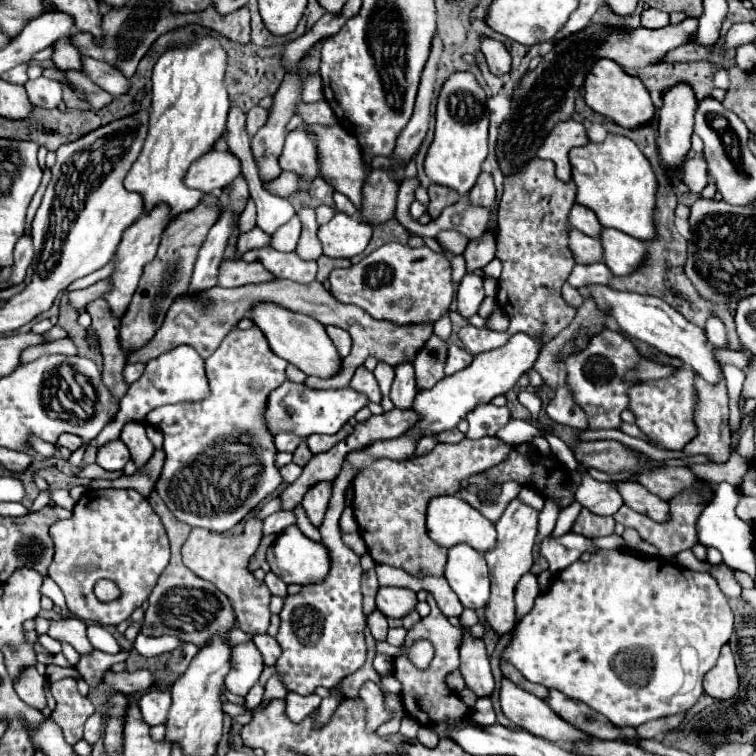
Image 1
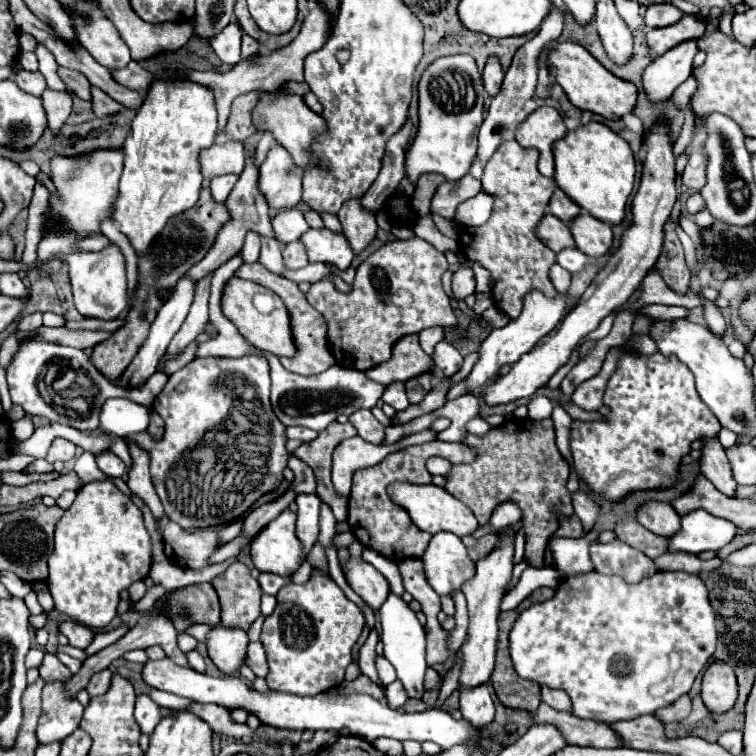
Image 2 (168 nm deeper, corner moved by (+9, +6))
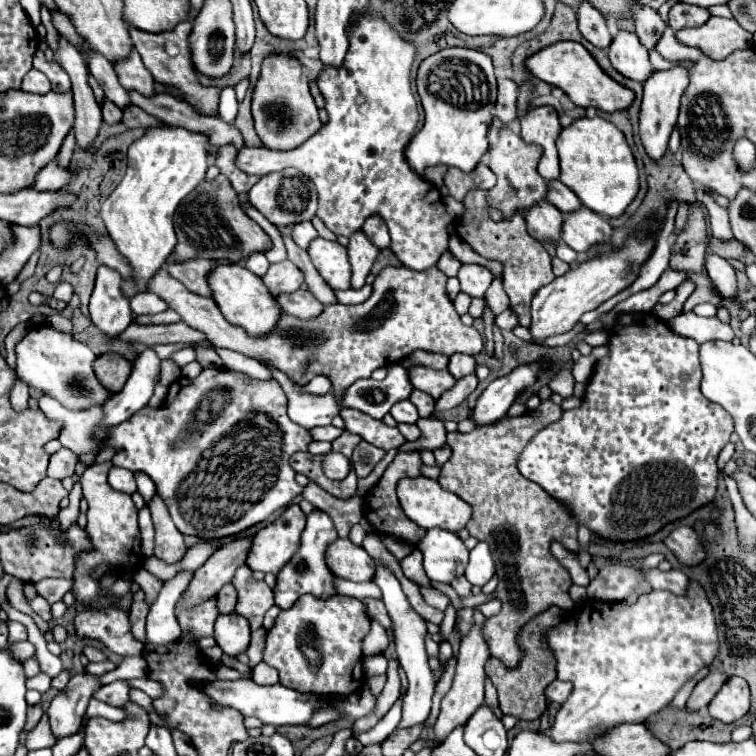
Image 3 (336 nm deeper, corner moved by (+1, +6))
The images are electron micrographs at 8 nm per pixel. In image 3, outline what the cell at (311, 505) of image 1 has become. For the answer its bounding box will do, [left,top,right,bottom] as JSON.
[274,509,338,609]

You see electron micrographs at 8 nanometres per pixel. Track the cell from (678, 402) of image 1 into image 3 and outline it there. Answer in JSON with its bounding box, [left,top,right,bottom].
[518,311,734,543]

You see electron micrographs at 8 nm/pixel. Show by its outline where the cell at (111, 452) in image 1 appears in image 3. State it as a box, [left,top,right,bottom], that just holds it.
[108,467,136,495]

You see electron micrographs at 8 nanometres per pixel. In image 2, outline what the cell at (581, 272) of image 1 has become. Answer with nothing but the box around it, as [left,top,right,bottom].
[558,249,588,273]

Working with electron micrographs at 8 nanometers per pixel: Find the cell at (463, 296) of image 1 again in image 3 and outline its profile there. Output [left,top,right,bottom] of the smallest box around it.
[458,265,494,297]

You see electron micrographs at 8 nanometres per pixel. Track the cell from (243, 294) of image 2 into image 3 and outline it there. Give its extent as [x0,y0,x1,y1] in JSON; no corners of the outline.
[208,263,280,337]

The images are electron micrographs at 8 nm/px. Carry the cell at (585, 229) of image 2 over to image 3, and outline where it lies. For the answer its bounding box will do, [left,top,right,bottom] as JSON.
[562,205,612,253]

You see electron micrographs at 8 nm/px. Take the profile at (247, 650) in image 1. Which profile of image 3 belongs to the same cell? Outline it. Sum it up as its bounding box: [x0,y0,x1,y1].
[214,613,250,657]

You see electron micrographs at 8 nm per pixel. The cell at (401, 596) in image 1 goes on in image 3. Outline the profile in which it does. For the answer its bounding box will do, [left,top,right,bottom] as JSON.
[326,539,374,581]

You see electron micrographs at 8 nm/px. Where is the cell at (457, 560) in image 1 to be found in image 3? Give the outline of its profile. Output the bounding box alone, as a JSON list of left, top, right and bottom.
[416,529,468,583]

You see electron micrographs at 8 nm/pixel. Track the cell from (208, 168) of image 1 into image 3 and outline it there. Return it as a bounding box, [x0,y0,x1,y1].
[236,13,452,271]

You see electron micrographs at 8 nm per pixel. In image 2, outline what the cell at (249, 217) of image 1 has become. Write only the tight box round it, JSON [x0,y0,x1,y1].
[188,141,274,281]

